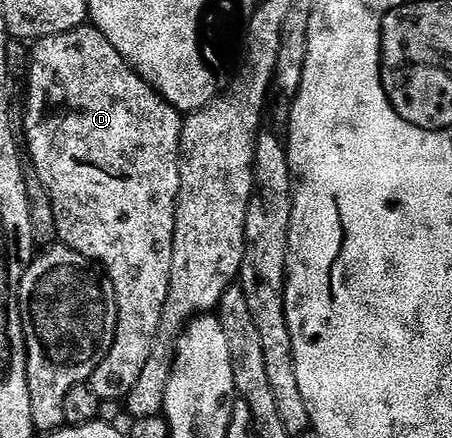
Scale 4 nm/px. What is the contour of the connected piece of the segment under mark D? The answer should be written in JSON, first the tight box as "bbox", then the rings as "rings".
{"bbox":[24,24,182,400],"rings":[[[85,24],[76,30],[55,34],[49,38],[41,38],[31,47],[30,65],[26,75],[28,82],[28,111],[24,114],[24,134],[28,137],[26,154],[32,157],[31,169],[36,171],[42,184],[48,189],[52,198],[52,207],[56,217],[56,233],[59,241],[69,246],[74,252],[89,258],[93,264],[99,264],[110,281],[114,284],[118,320],[116,335],[107,356],[94,368],[90,385],[102,400],[127,399],[130,388],[138,384],[138,376],[142,368],[146,368],[146,360],[154,353],[152,345],[156,342],[156,333],[164,322],[164,308],[168,305],[168,289],[170,288],[170,268],[174,264],[174,224],[176,223],[176,197],[180,194],[180,128],[182,115],[170,103],[157,94],[148,83],[140,79],[140,75],[129,66],[110,40],[102,36],[102,32],[91,24]]]}

